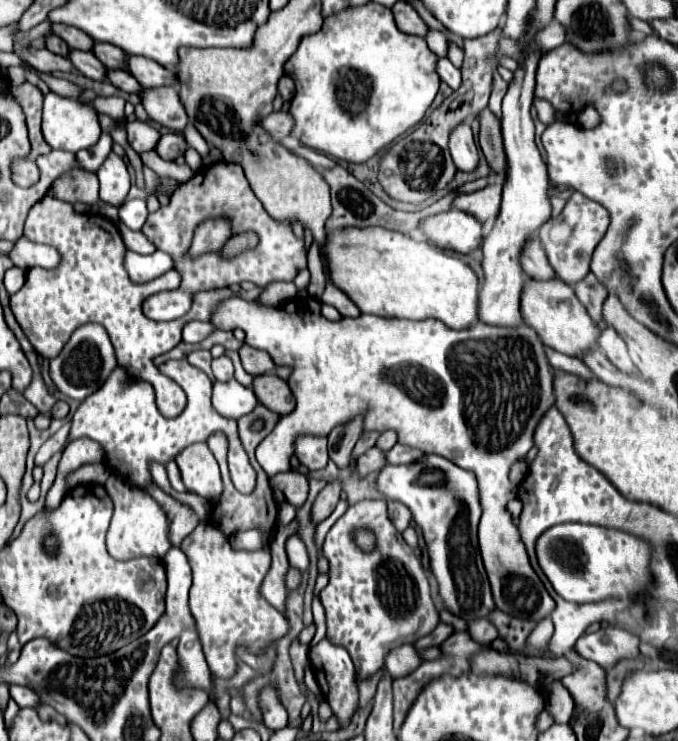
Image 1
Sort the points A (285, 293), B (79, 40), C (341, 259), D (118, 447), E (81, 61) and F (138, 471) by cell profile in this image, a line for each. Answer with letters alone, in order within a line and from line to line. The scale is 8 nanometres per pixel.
A
B
C
D F
E

